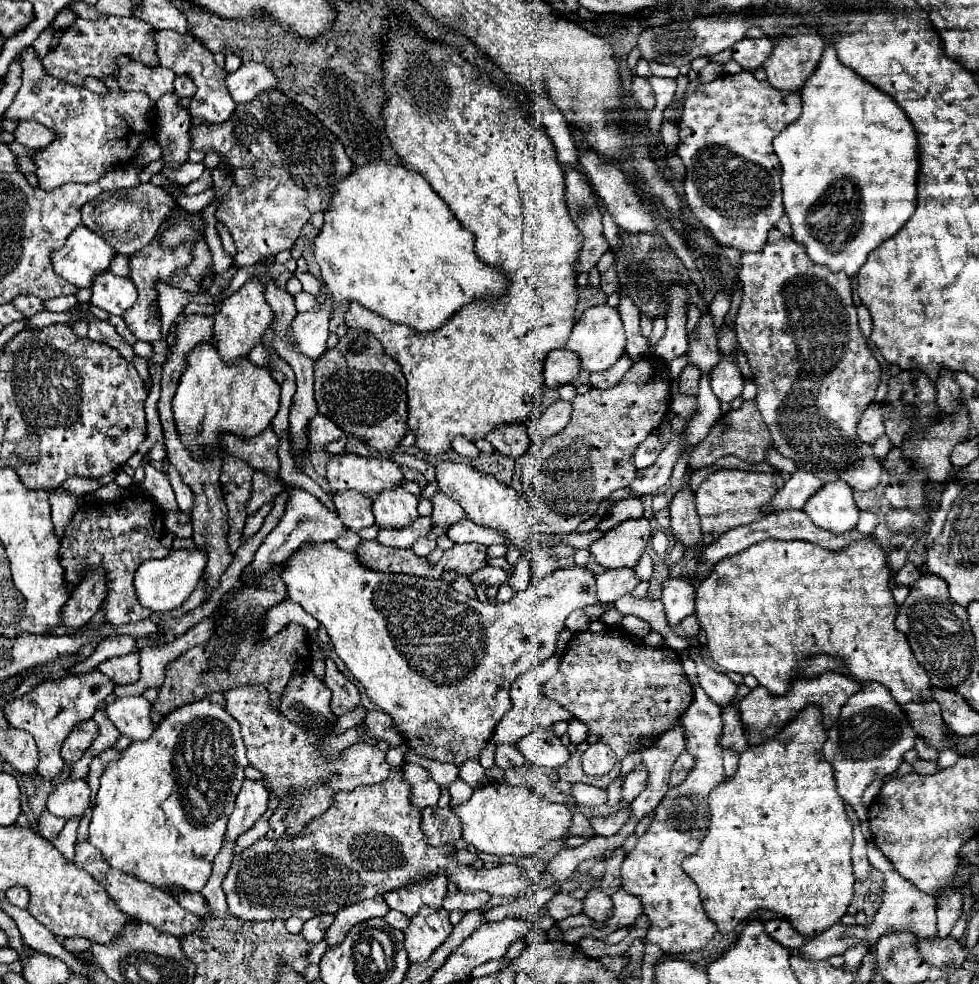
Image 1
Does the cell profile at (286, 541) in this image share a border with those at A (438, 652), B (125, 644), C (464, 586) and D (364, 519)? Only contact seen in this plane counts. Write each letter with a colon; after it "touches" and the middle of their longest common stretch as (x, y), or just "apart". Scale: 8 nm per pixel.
A: touches (306, 546)
B: apart
C: apart
D: touches (340, 520)

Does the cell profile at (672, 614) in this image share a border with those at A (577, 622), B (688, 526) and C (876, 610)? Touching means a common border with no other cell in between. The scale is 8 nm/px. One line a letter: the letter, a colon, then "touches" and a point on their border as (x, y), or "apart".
A: apart
B: apart
C: touches (695, 598)

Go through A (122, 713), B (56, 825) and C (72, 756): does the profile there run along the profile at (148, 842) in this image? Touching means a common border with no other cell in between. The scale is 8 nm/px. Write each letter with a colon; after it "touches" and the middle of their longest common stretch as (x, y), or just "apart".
A: touches (148, 738)
B: apart
C: apart

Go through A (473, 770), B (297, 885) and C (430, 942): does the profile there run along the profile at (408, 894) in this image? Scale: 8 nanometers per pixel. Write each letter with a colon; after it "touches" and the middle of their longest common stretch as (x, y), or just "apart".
A: apart
B: touches (417, 883)
C: touches (426, 907)

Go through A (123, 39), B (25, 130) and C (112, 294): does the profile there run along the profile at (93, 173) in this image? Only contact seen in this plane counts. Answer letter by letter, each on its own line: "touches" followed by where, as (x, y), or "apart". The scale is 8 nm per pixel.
A: touches (57, 78)
B: touches (45, 126)
C: apart

